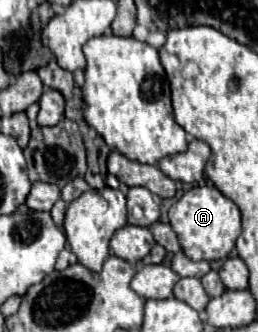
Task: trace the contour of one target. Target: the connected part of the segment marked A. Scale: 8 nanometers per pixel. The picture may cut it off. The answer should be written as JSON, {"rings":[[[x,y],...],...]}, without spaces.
{"rings":[[[195,186],[185,192],[169,210],[169,224],[179,238],[181,250],[191,260],[227,258],[241,234],[241,212],[215,186]]]}

